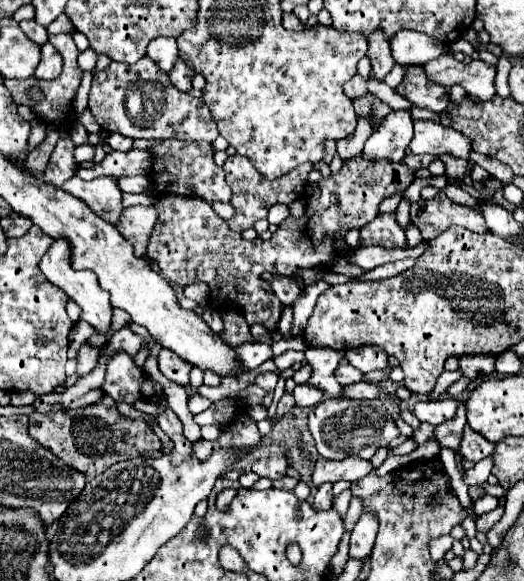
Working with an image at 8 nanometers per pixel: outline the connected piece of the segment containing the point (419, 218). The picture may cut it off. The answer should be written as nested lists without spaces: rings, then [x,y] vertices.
[[[438,194],[432,200],[420,198],[410,208],[410,220],[422,232],[424,240],[434,240],[450,226],[462,226],[478,234],[488,232],[488,226],[478,210],[456,204],[446,194]]]

